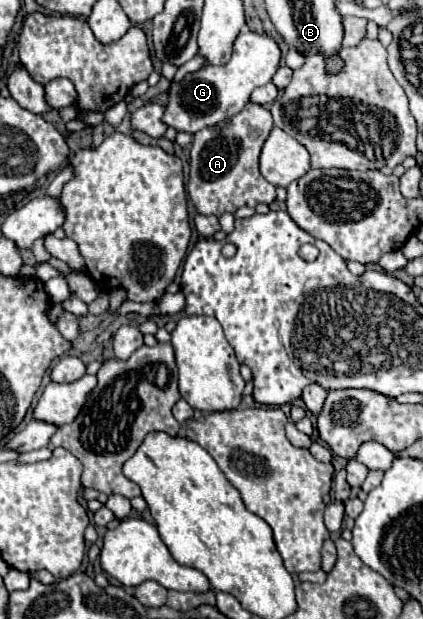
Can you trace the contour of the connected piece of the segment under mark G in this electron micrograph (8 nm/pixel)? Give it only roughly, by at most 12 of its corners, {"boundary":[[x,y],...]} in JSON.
{"boundary":[[241,32],[229,62],[171,82],[161,118],[195,134],[271,82],[273,38]]}

